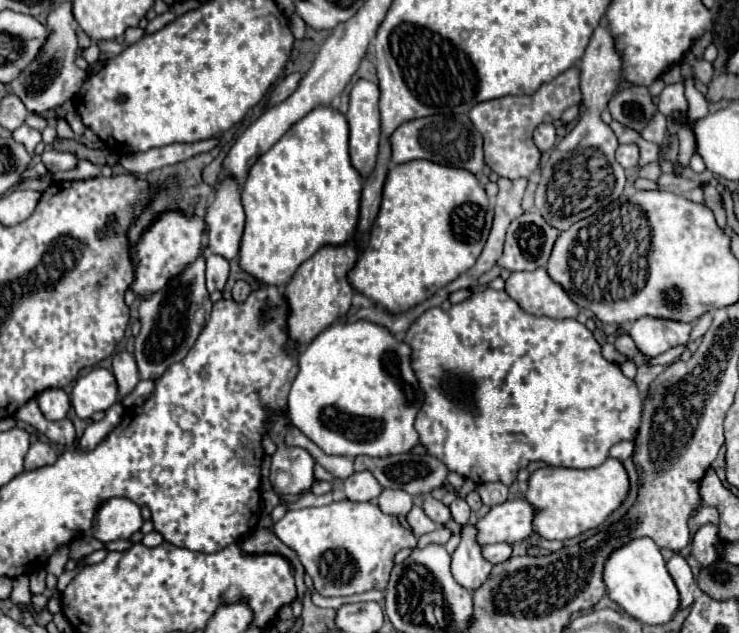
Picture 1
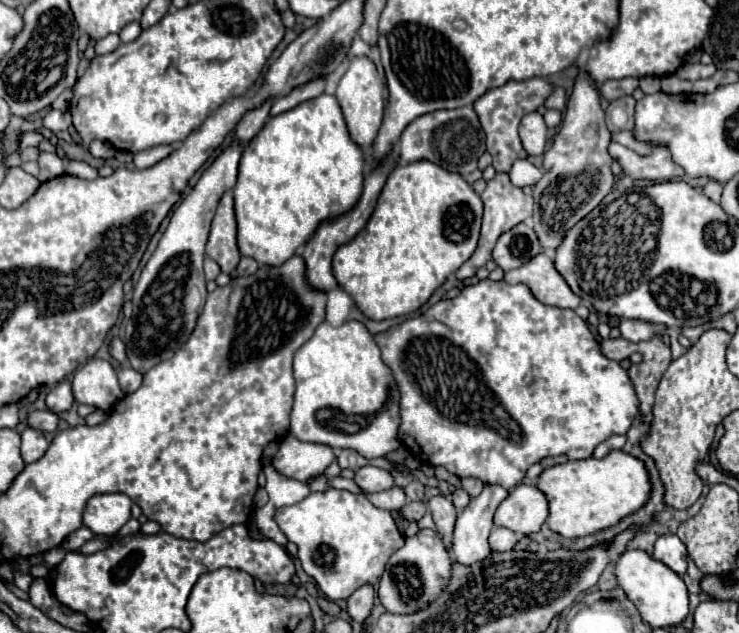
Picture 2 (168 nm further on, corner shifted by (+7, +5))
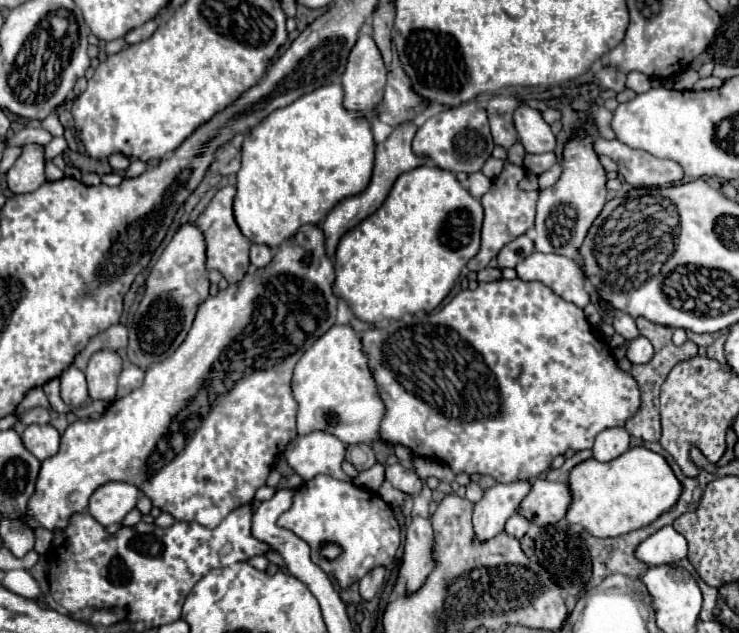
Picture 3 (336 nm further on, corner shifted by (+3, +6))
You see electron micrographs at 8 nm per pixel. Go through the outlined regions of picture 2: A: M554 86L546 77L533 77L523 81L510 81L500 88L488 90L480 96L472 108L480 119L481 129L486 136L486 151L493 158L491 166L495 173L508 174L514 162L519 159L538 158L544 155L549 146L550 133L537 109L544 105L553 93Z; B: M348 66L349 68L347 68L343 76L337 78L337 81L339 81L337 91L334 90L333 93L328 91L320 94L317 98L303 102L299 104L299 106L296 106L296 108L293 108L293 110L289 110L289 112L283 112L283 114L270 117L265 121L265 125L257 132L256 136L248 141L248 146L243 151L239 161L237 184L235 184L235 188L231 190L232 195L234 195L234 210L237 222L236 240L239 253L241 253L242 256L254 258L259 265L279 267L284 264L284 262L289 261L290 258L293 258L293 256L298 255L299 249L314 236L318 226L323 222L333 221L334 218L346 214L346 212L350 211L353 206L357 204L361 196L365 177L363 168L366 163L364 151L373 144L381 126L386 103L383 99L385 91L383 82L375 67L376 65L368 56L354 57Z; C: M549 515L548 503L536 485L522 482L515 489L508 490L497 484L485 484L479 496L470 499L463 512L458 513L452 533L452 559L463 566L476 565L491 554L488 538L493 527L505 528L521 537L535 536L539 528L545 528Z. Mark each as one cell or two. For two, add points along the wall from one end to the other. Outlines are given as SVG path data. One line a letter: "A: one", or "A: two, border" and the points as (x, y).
A: two, border (536, 111), (527, 113), (520, 120), (517, 129), (522, 147), (530, 156)
B: two, border (333, 93), (340, 105), (349, 137), (363, 151)
C: two, border (509, 490), (493, 511), (492, 521), (494, 526)

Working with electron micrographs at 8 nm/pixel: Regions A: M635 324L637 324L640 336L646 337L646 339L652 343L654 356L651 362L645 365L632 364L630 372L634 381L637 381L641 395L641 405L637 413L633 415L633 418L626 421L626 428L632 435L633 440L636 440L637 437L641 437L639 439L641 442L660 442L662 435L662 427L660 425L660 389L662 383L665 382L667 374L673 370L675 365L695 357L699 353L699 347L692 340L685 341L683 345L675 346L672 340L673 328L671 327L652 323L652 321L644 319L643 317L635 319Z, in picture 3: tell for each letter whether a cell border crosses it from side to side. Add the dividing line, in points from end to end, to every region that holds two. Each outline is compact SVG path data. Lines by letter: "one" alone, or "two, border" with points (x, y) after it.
A: one

